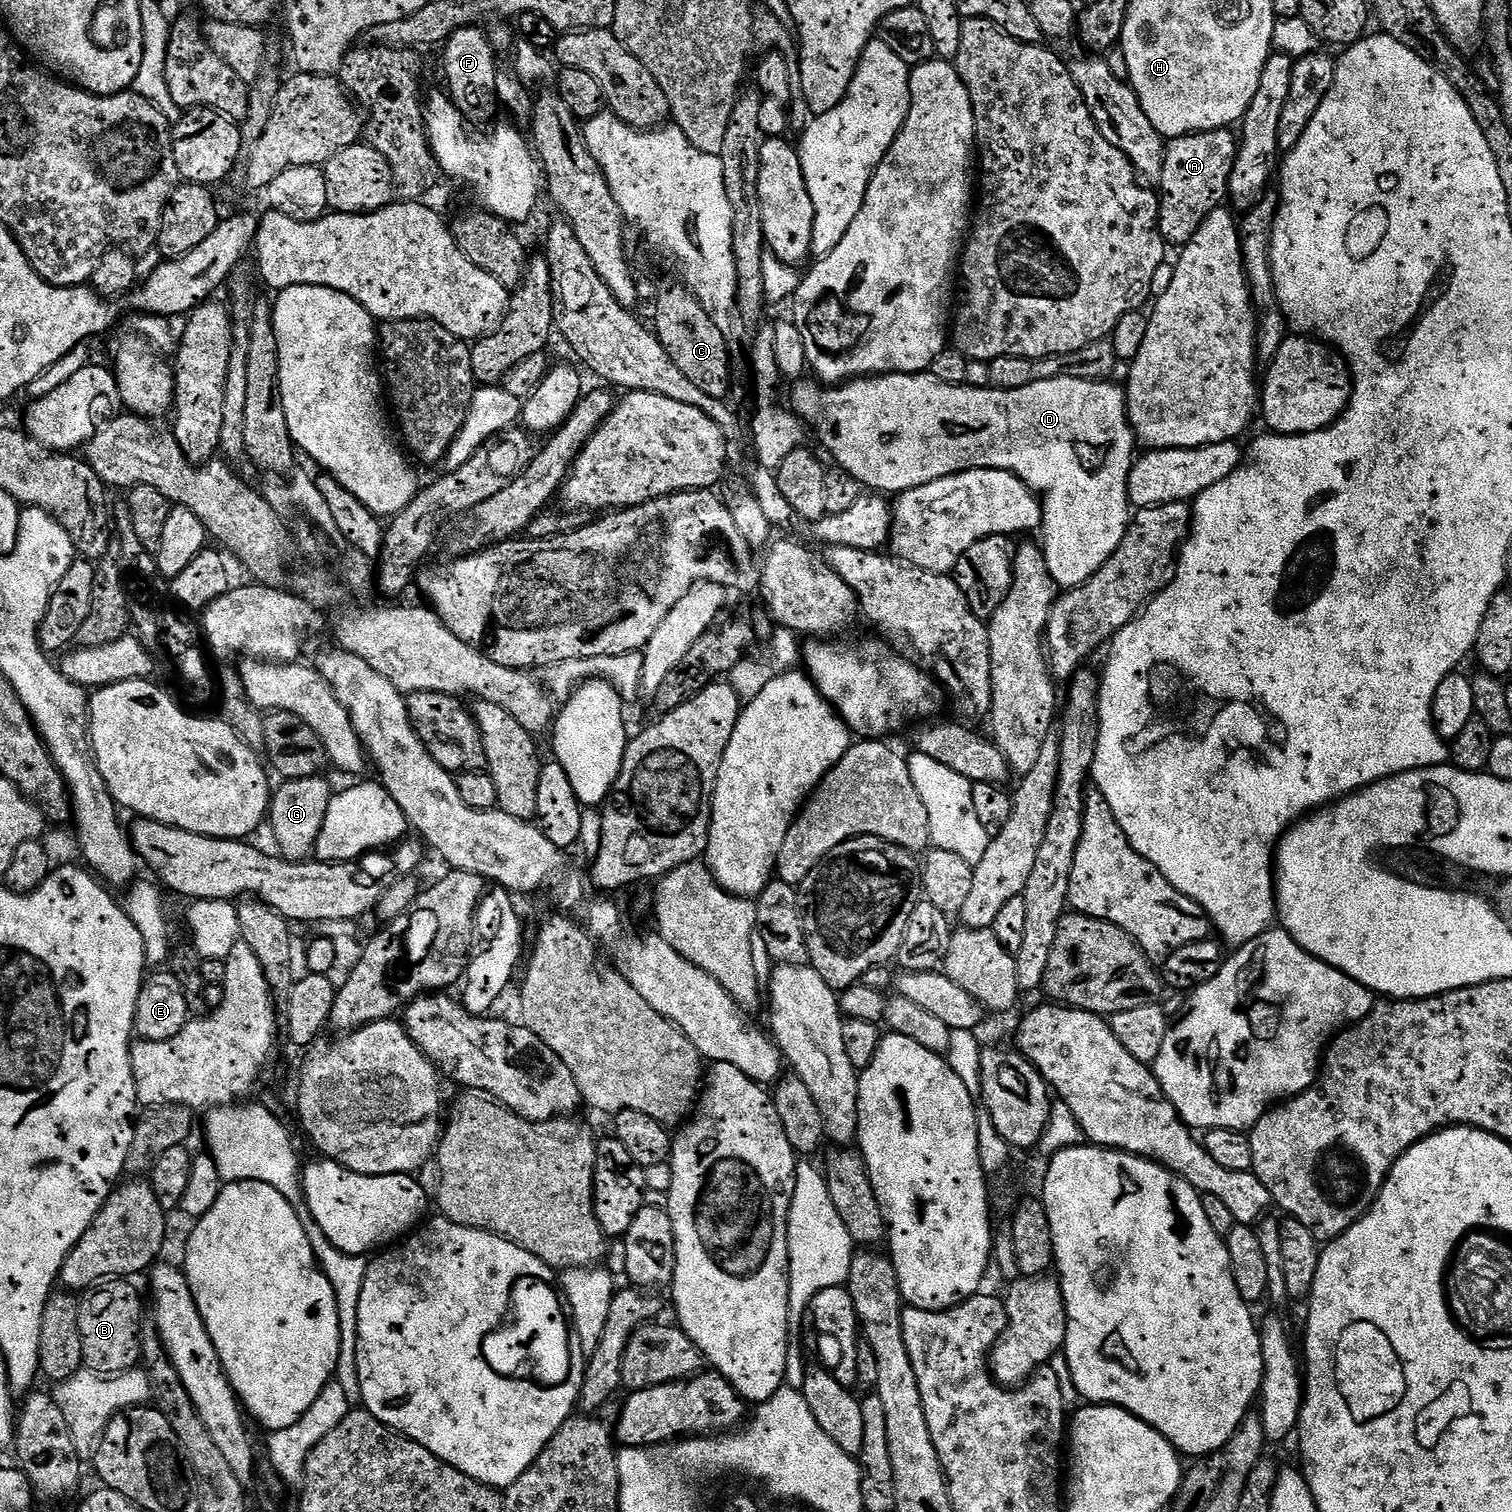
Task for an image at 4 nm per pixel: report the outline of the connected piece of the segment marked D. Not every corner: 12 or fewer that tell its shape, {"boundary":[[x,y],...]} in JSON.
{"boundary":[[793,383],[865,489],[971,468],[1042,497],[1057,589],[1128,529],[1123,387]]}

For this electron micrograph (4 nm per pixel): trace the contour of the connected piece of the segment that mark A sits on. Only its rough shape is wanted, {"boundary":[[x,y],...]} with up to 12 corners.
{"boundary":[[1232,128],[1173,136],[1160,233],[1183,246],[1228,200]]}

